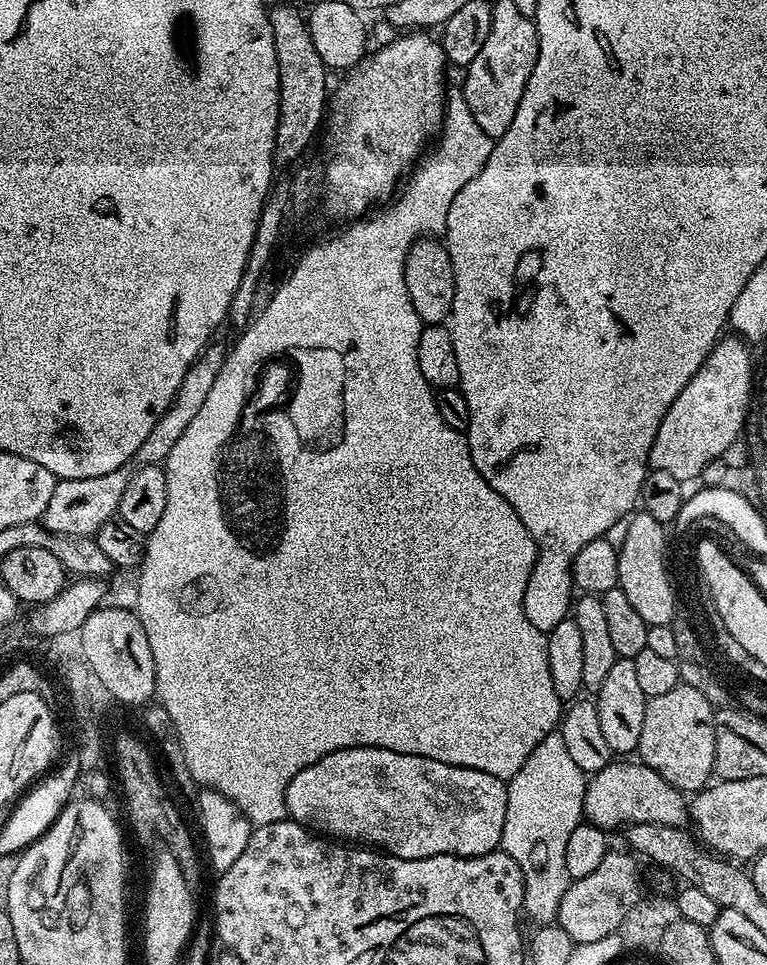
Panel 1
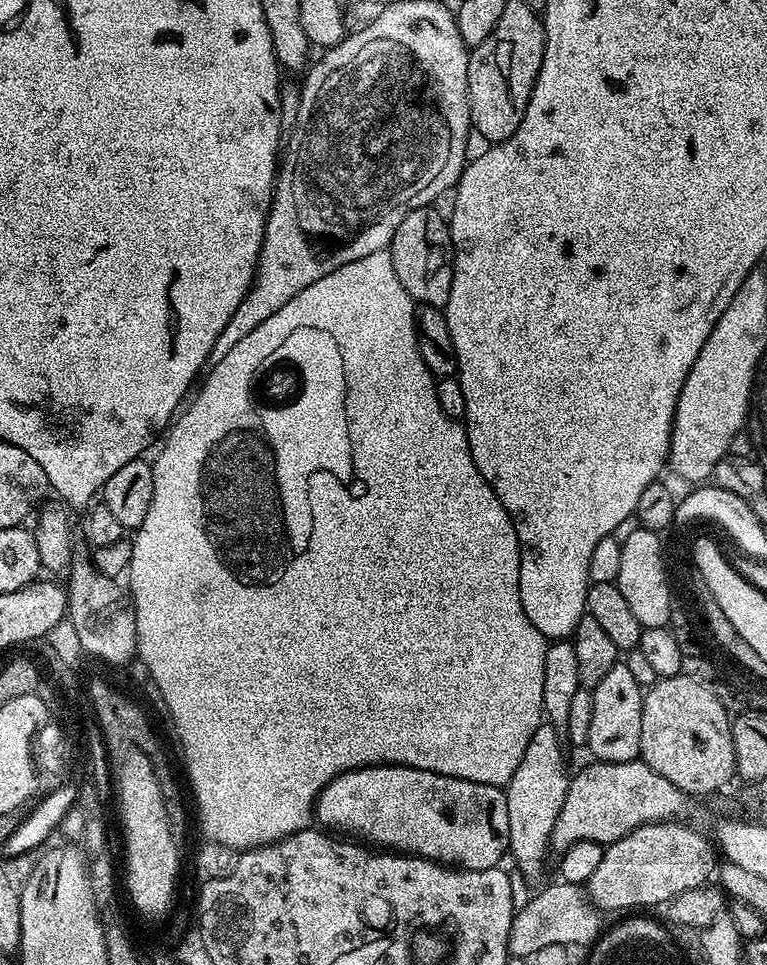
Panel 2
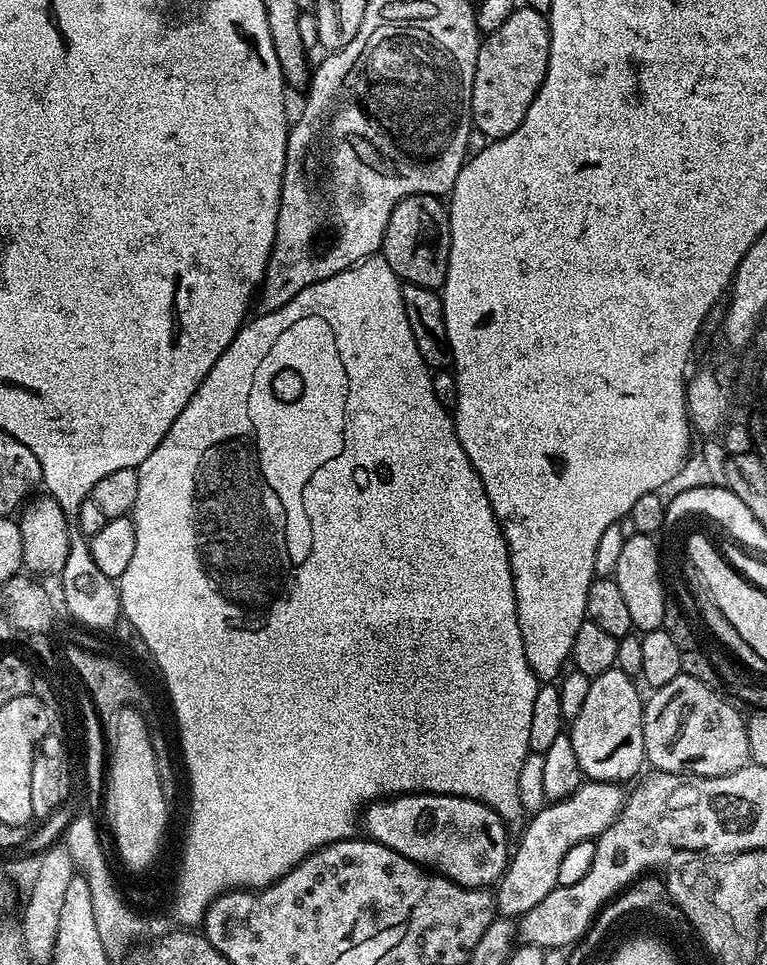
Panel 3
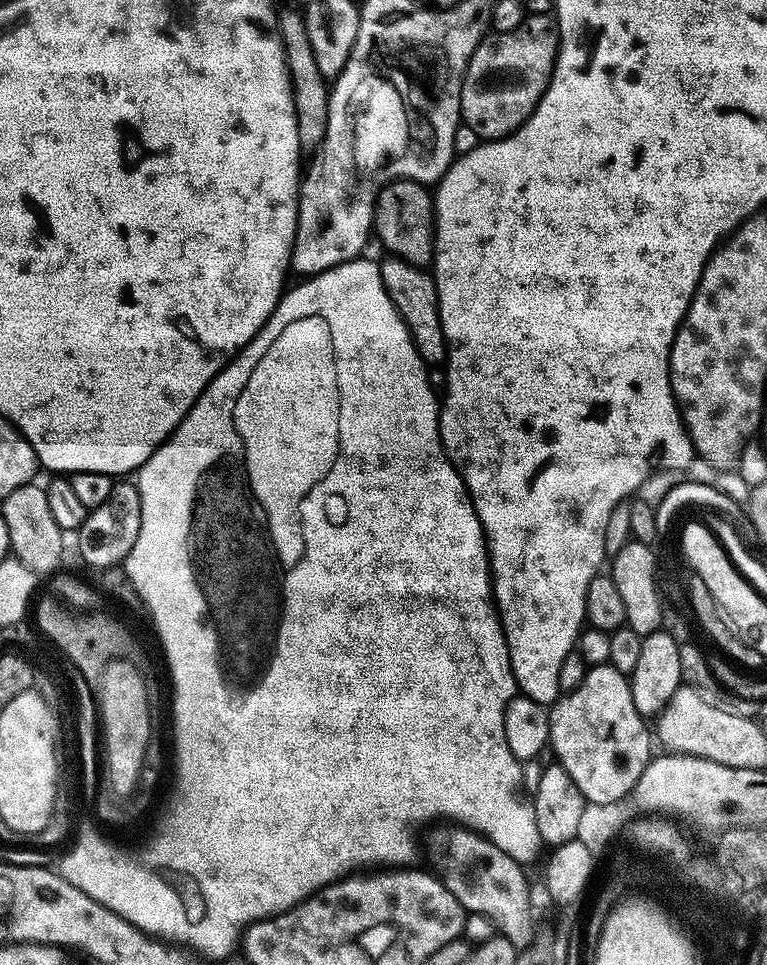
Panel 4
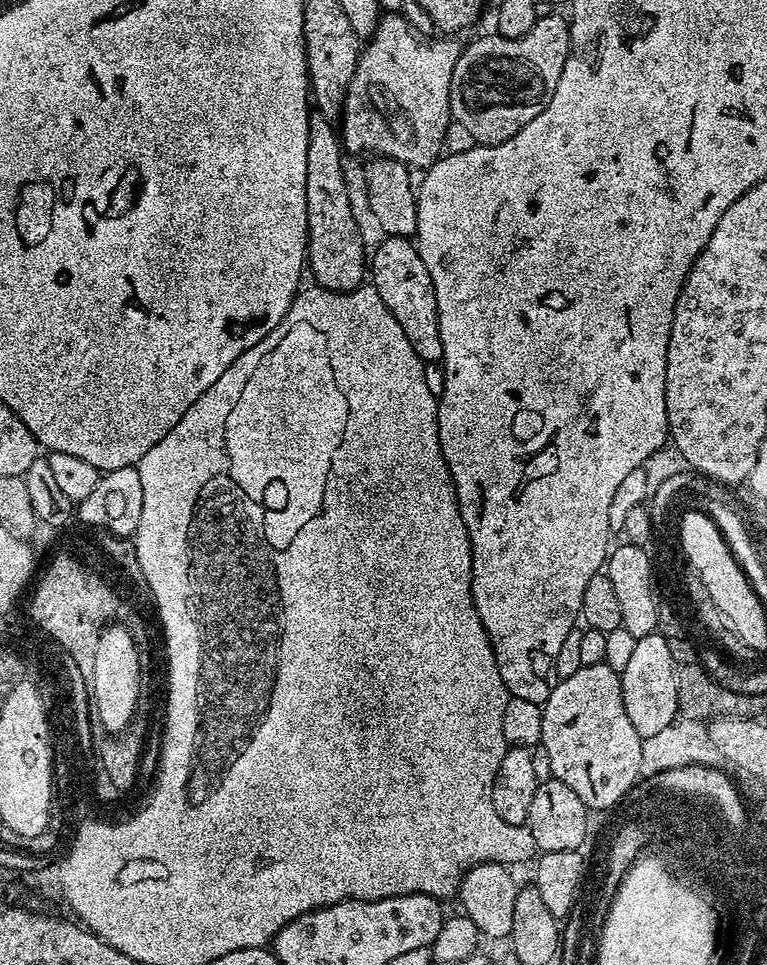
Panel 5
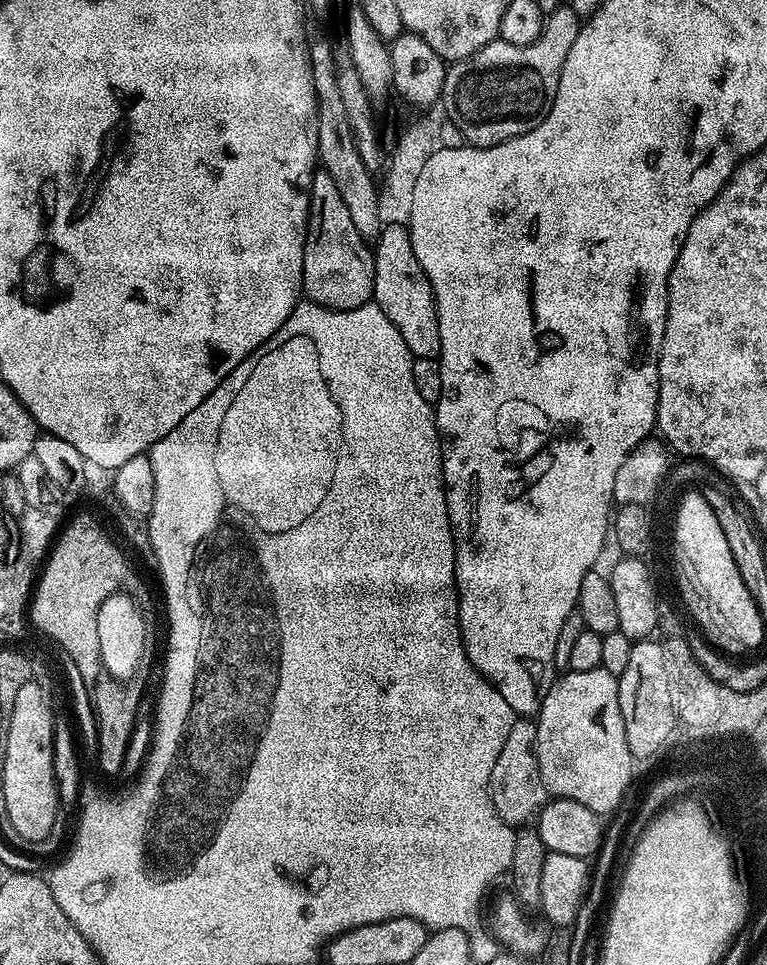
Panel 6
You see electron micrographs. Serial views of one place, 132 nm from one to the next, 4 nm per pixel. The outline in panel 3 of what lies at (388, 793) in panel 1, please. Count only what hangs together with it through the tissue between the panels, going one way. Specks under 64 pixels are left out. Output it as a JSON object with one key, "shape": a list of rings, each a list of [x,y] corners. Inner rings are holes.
{"shape":[[[418,792],[381,798],[363,809],[362,828],[368,831],[367,839],[377,840],[463,888],[487,889],[504,876],[509,865],[510,844],[508,848],[505,821],[490,806],[465,796]]]}

